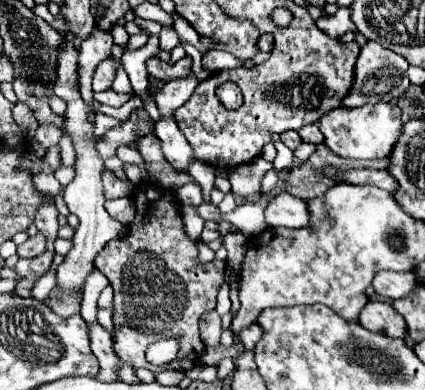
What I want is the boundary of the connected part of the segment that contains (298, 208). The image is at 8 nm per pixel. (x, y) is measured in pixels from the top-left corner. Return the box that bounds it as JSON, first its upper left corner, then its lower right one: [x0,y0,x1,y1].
[265,192,309,228]

